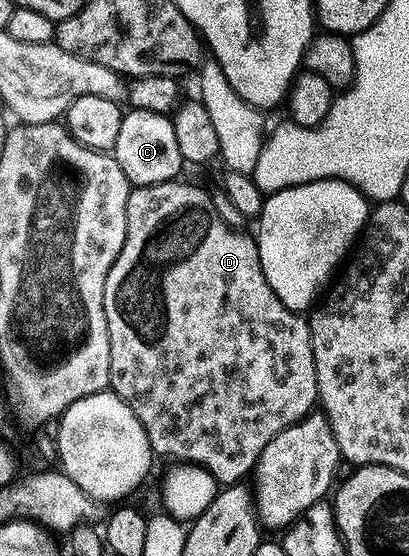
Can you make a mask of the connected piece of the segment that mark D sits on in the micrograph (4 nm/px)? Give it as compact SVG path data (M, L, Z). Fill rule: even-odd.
M175 181L155 187L134 187L128 201L128 233L124 249L108 273L108 285L104 285L104 313L108 317L108 333L112 345L110 366L110 390L119 395L136 413L144 433L148 433L150 447L155 456L174 459L175 464L203 467L220 485L238 485L246 474L257 468L260 457L280 433L292 429L309 417L319 406L316 357L312 349L310 324L297 311L290 311L276 297L268 277L264 277L264 265L260 261L257 242L241 230L229 227L216 209L211 192L201 191L190 183Z

